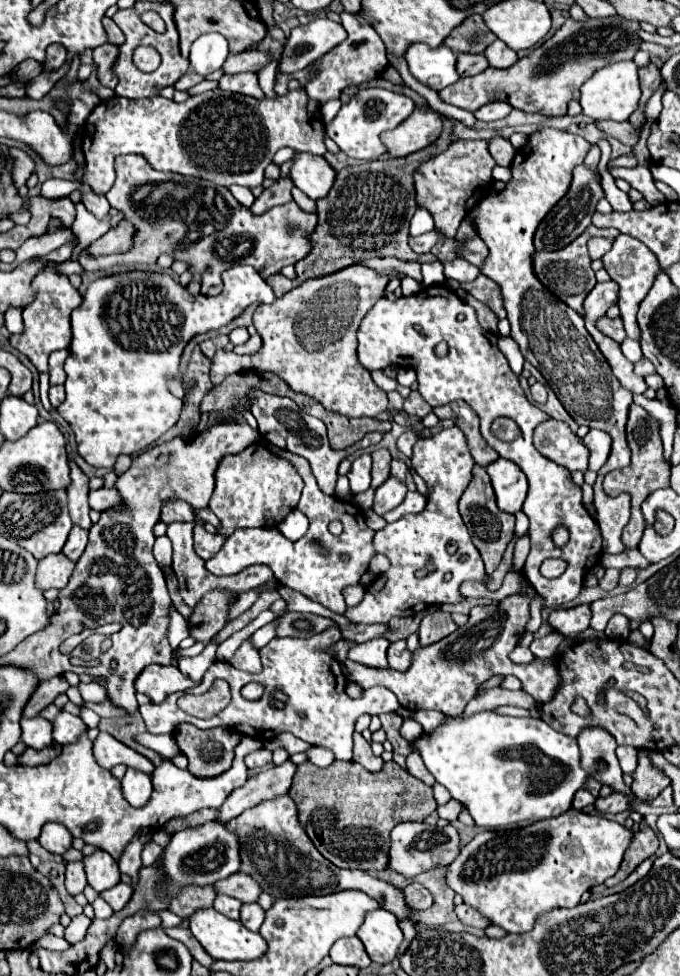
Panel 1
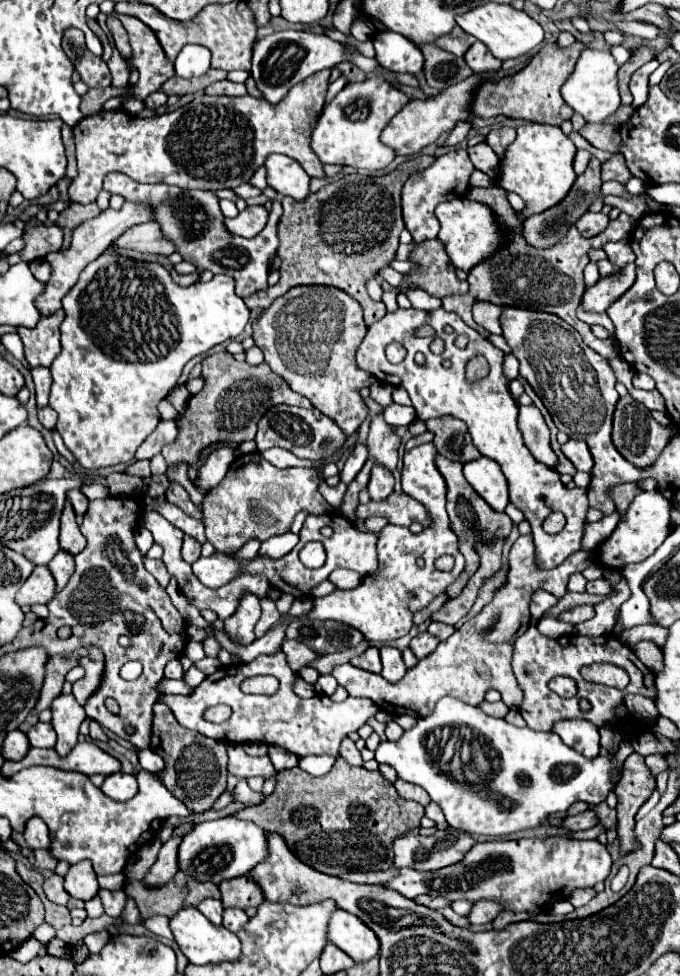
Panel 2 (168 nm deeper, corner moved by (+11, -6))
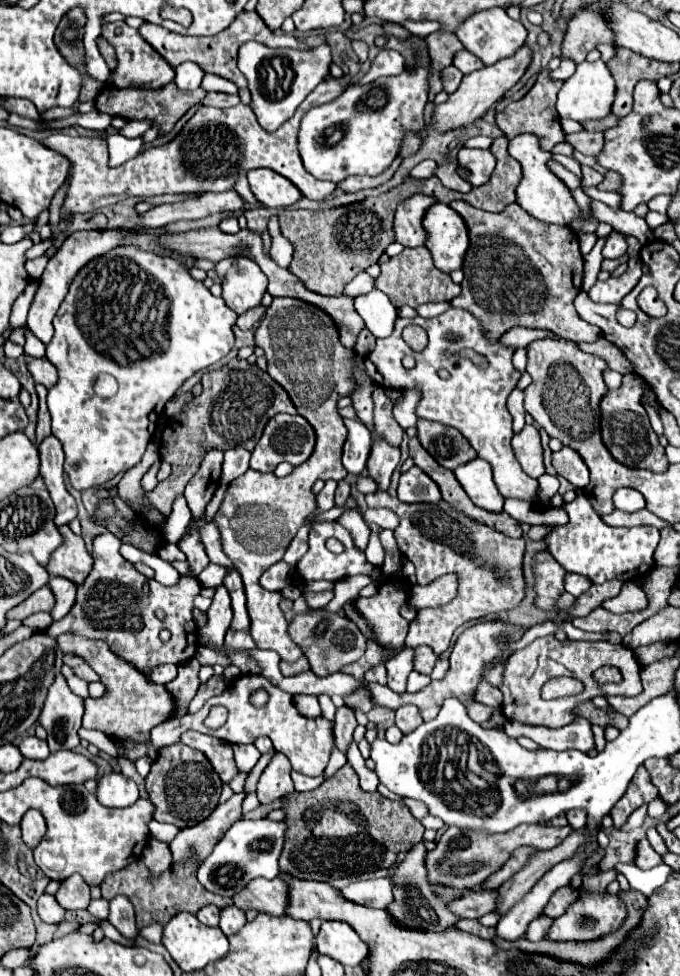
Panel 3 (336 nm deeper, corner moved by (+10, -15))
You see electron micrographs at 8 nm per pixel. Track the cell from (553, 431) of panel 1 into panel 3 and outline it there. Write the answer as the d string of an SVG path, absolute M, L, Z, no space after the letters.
M526 424L524 430L512 438L512 448L526 474L530 474L532 478L540 478L544 474L542 444L540 444L540 432L536 426Z

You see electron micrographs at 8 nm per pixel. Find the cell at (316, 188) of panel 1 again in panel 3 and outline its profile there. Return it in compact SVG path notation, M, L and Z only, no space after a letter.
M250 170L248 184L256 200L266 208L286 208L302 198L300 190L290 184L290 180L272 170Z

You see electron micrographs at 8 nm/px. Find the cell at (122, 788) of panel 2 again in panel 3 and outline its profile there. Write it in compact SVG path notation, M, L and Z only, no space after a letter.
M110 772L98 780L96 796L104 806L126 808L138 800L138 786L134 780L118 772Z

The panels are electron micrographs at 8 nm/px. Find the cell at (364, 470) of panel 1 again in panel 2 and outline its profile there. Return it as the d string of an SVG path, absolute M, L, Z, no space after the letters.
M357 445L357 447L353 449L353 453L347 457L343 471L339 473L341 481L343 481L345 485L349 485L349 483L355 479L355 475L361 471L361 467L365 465L365 461L367 461L367 447L365 447L365 445Z

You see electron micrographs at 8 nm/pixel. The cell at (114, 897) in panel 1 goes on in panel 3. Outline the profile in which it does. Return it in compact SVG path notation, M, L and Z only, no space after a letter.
M116 896L110 900L110 916L108 922L126 938L138 936L136 920L134 920L134 906L126 896Z

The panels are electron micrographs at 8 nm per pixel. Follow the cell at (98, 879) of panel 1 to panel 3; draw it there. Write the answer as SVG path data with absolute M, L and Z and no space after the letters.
M74 874L70 878L66 878L58 892L56 892L56 900L64 910L82 910L88 908L90 904L90 886L82 880L82 876Z

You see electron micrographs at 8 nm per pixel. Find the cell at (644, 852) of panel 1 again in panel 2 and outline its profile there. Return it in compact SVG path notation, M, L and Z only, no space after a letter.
M631 753L625 759L623 777L615 785L617 835L619 835L619 855L621 857L641 849L641 843L635 835L635 815L653 791L655 791L655 777L647 769L643 755Z

